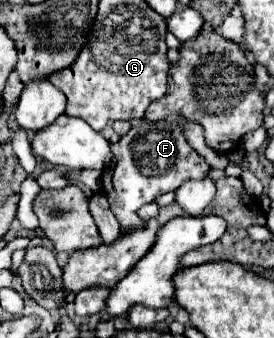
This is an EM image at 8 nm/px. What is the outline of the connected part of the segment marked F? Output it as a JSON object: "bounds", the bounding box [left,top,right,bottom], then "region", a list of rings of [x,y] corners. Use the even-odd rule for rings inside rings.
{"bounds":[100,120,210,234],"region":[[[144,120],[140,126],[130,128],[116,144],[112,144],[112,152],[116,154],[114,164],[102,172],[100,182],[110,210],[122,226],[122,234],[128,234],[132,228],[146,228],[146,220],[138,216],[140,206],[156,200],[164,192],[176,190],[182,180],[188,180],[190,176],[202,176],[202,172],[210,168],[186,140],[180,122]],[[138,154],[142,156],[138,158]]]}

